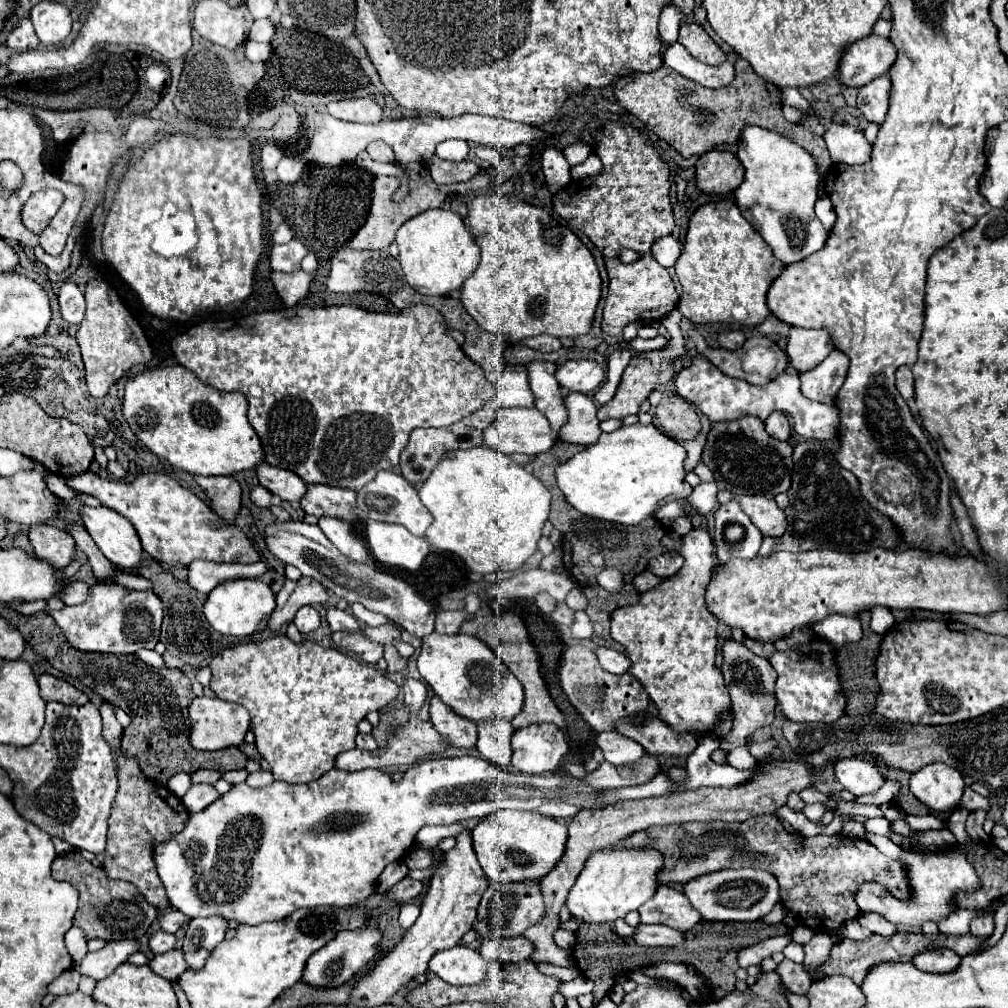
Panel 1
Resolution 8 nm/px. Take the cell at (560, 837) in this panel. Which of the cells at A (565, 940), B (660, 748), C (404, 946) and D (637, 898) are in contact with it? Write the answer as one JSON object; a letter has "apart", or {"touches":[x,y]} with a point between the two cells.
{"A":"apart","B":"apart","C":{"touches":[476,858]},"D":"apart"}

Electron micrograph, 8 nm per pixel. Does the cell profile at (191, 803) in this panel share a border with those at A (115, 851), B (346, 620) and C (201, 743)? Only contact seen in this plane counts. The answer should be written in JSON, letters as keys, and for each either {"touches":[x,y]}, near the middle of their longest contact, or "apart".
{"A":{"touches":[185,806]},"B":"apart","C":"apart"}

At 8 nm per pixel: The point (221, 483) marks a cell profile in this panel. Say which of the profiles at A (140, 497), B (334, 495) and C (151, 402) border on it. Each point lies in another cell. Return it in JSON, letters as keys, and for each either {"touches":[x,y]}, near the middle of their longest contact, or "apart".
{"A":{"touches":[218,514]},"B":"apart","C":{"touches":[214,474]}}

